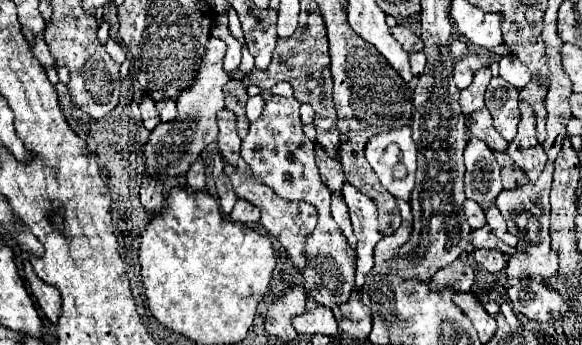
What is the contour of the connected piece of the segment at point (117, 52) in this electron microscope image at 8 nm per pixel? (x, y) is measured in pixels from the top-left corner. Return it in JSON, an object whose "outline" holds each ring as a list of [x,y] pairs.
{"outline":[[[109,38],[107,44],[105,44],[105,48],[107,48],[107,54],[109,54],[117,64],[123,64],[123,60],[125,60],[125,52],[123,52],[123,48],[121,48],[119,44],[115,44],[115,42]]]}

